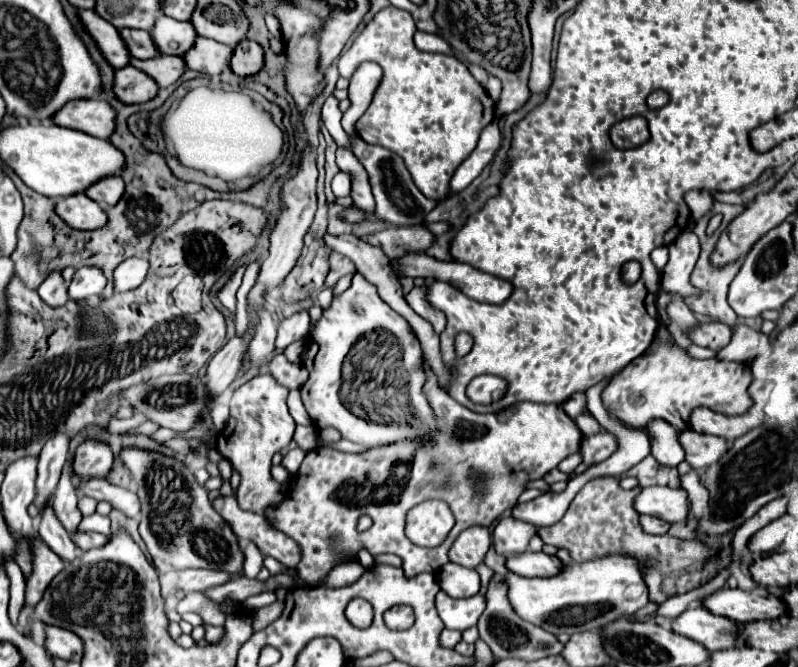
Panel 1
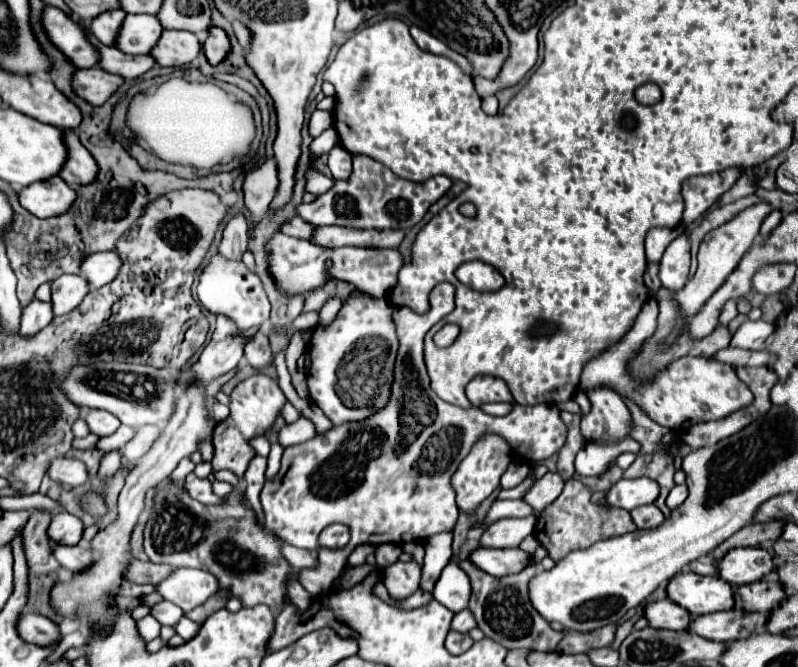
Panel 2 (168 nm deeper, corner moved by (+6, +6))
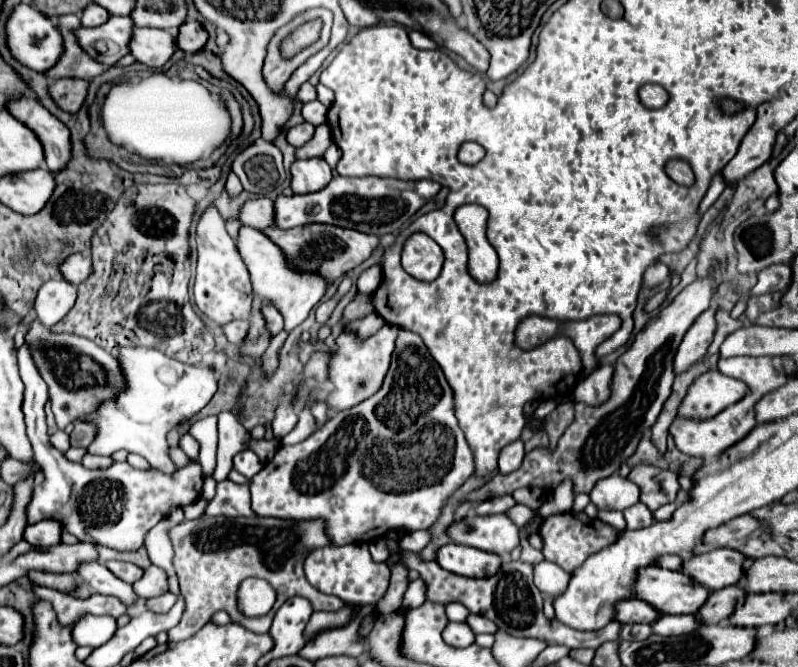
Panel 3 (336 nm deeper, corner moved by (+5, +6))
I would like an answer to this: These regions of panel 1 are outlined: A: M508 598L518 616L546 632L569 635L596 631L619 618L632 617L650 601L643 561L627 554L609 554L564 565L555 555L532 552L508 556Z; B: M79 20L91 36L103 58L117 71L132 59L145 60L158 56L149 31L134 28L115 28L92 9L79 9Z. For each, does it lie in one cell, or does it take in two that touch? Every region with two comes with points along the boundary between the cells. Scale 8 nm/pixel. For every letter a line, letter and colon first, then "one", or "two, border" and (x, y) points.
A: two, border (563, 564), (554, 575), (544, 577), (525, 577), (517, 573), (507, 573)
B: two, border (118, 29), (120, 38), (132, 58)

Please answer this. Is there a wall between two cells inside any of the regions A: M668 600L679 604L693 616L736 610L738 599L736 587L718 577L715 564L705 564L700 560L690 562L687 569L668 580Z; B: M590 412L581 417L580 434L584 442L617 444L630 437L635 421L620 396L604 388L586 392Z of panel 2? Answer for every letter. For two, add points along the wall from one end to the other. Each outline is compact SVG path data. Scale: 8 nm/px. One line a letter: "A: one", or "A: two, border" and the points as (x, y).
A: two, border (686, 569), (701, 575), (717, 577)
B: one

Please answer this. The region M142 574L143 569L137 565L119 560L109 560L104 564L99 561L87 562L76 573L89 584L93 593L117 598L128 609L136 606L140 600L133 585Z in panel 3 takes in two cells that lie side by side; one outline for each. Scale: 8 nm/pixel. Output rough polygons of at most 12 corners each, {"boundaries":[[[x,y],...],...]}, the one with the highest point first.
{"boundaries":[[[128,562],[103,564],[120,581],[134,585],[143,569]],[[99,561],[81,565],[76,575],[93,593],[117,598],[128,609],[140,598]]]}

